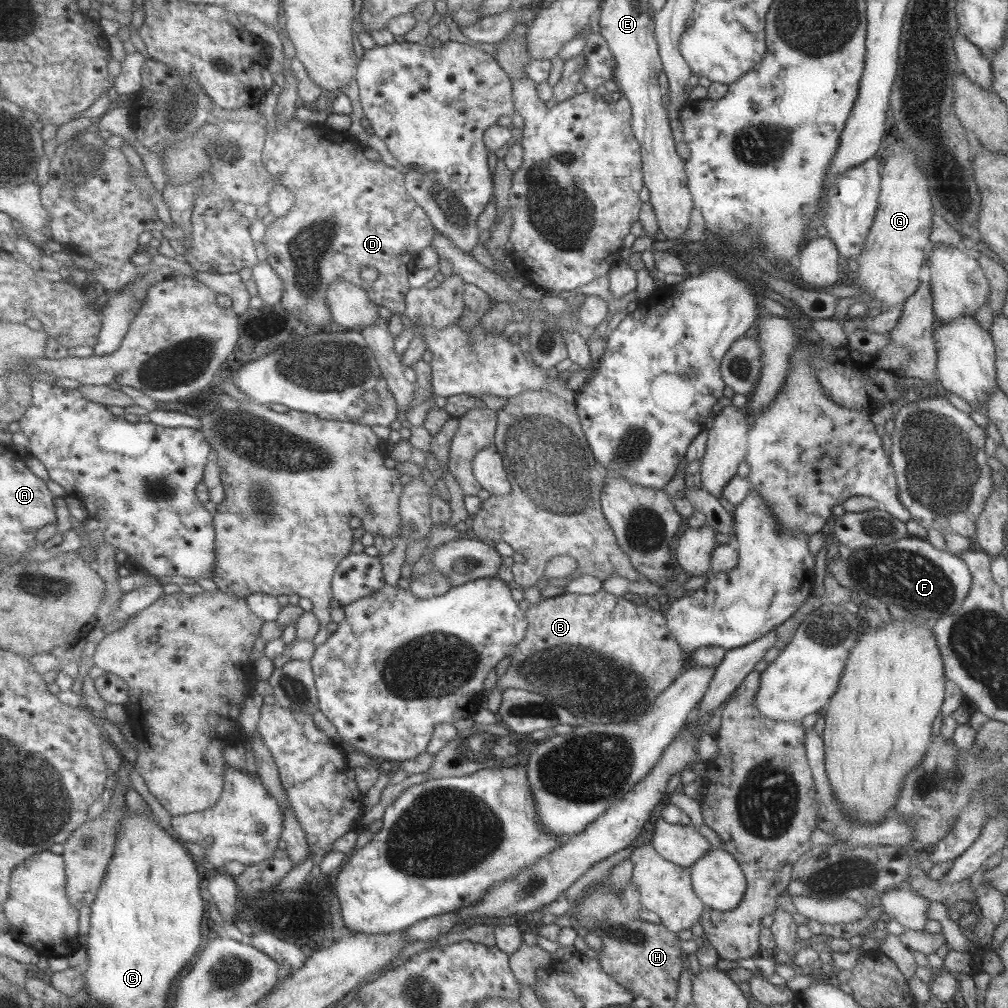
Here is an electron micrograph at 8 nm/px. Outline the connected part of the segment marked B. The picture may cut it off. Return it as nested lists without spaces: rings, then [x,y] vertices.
[[[601,589],[595,594],[561,594],[545,598],[526,611],[530,631],[503,677],[493,677],[483,701],[493,690],[523,689],[569,704],[576,718],[601,724],[637,719],[659,693],[683,671],[680,646],[666,625],[663,608],[655,611]]]

